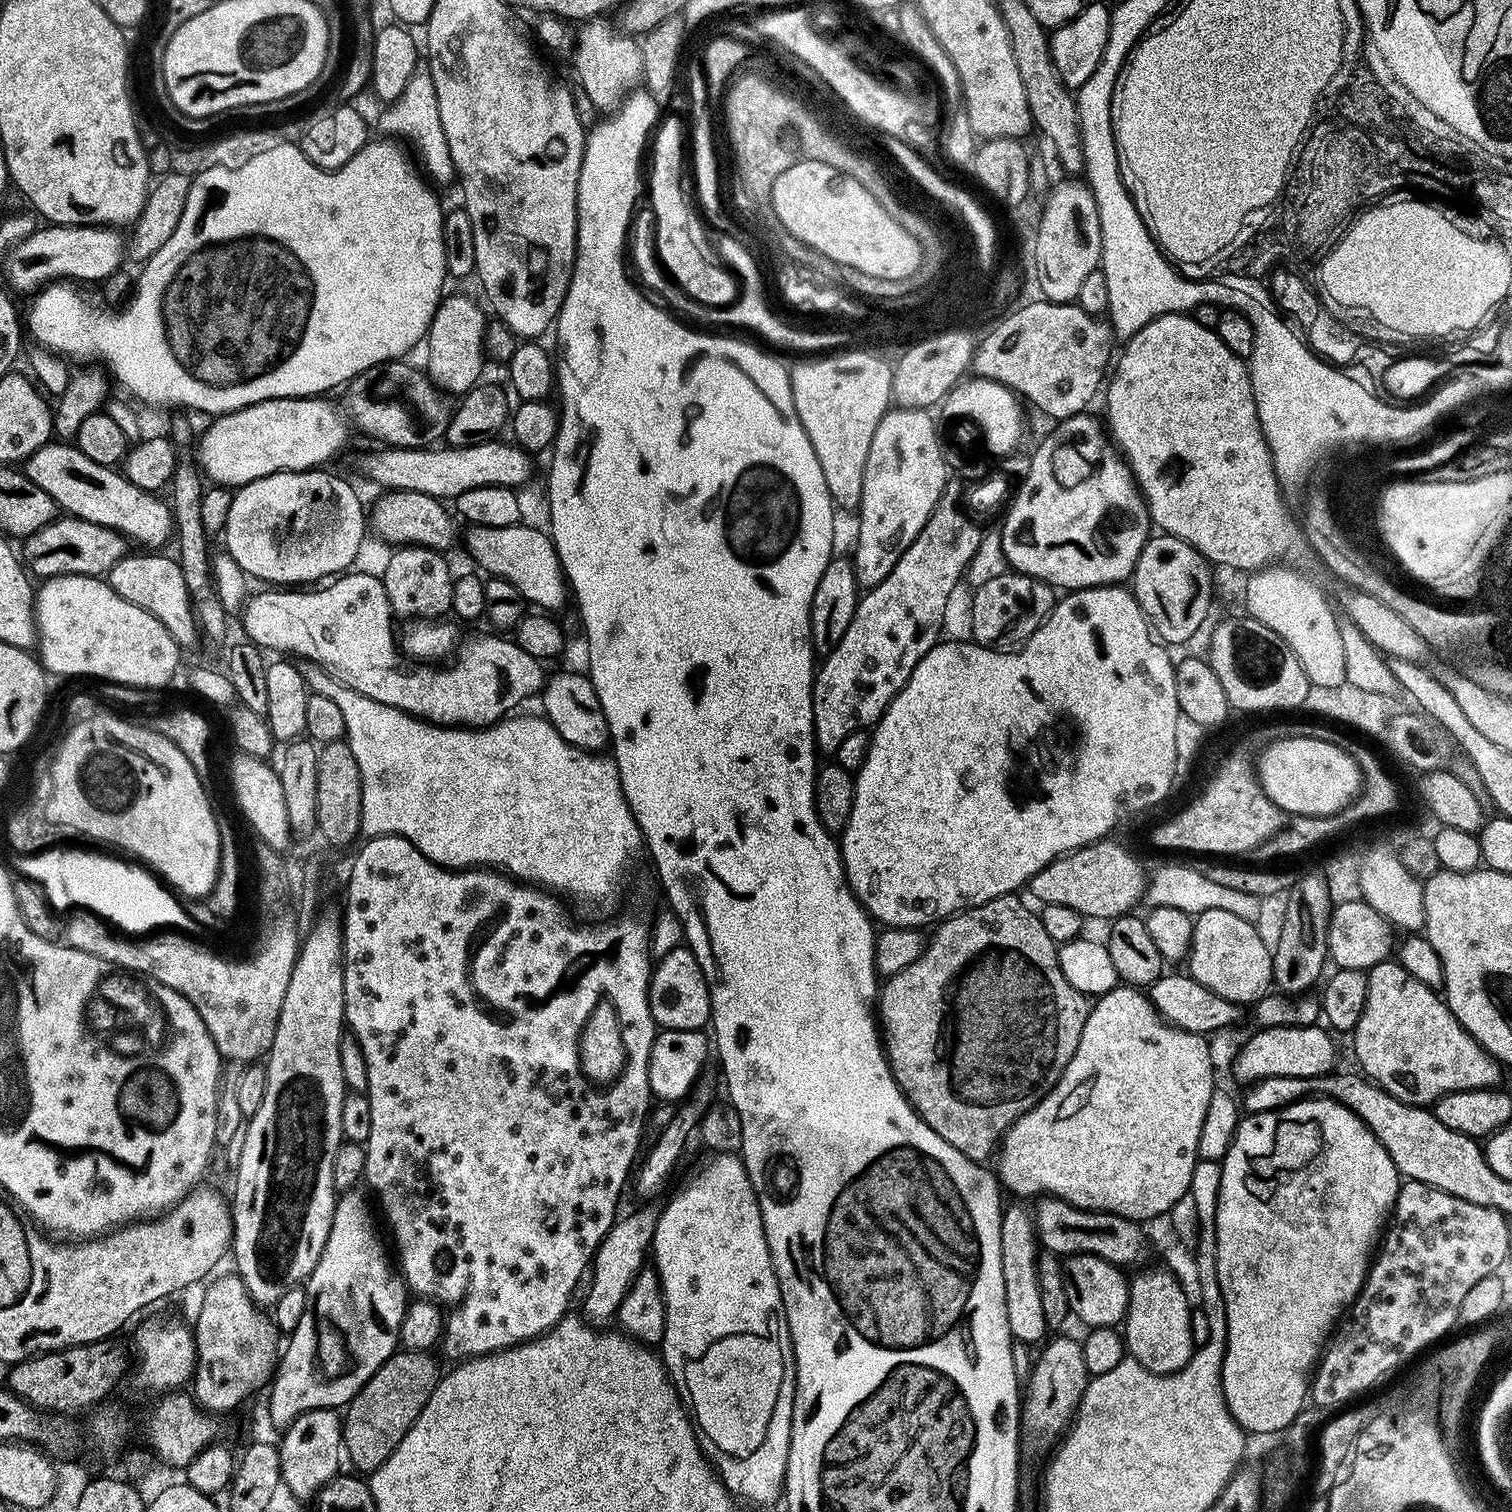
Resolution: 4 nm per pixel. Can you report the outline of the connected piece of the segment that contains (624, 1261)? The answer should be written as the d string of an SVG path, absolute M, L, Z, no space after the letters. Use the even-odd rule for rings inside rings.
M656 1202L645 1203L642 1207L644 1208L641 1212L632 1212L629 1216L621 1215L596 1248L595 1257L590 1265L590 1279L587 1281L588 1293L584 1296L583 1315L589 1321L608 1320L611 1316L613 1319L619 1313L620 1303L624 1301L628 1287L634 1282L640 1269L645 1267L662 1208Z

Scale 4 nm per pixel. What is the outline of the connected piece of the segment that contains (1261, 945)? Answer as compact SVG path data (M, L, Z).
M1206 910L1193 923L1191 951L1186 957L1187 975L1237 1006L1252 1006L1273 987L1273 949L1260 937L1257 925L1227 910Z

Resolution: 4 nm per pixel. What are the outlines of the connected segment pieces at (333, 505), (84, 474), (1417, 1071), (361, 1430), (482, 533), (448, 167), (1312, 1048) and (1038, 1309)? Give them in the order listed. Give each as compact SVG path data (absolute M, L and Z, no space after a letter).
M326 470L309 471L284 471L272 473L268 477L258 478L235 489L236 497L232 500L232 505L228 508L228 517L224 520L224 544L223 547L230 553L234 561L249 577L257 576L260 580L269 580L272 586L308 586L311 580L320 580L323 576L327 578L335 577L345 570L351 569L354 562L354 556L358 552L359 544L366 537L364 531L364 522L366 526L366 508L360 504L358 496L355 493L353 485L344 481L342 477L335 476L332 472Z
M49 443L31 457L31 464L33 473L48 472L39 477L40 488L46 490L69 517L112 528L129 541L145 544L148 550L163 549L160 547L173 539L173 509L167 499L159 500L157 493L134 486L115 467L92 461L71 443Z
M1392 958L1374 965L1367 973L1367 978L1366 1006L1350 1039L1352 1048L1356 1051L1356 1060L1360 1063L1359 1071L1368 1080L1402 1103L1419 1106L1435 1105L1441 1096L1448 1096L1452 1092L1495 1089L1499 1085L1496 1083L1499 1082L1502 1071L1500 1061L1461 1026L1458 1018L1454 1018L1454 1014L1448 1009L1447 1003L1439 995L1436 997L1429 985L1408 975L1407 969Z
M397 1351L347 1405L342 1416L342 1444L347 1459L349 1456L361 1468L361 1473L371 1474L386 1463L435 1392L442 1379L442 1371L432 1355L431 1351Z
M521 522L510 527L469 525L462 536L473 560L493 577L505 578L521 592L527 603L538 605L546 612L555 612L568 599L567 579L552 537L538 528Z
M417 70L410 82L406 82L406 90L393 104L385 107L376 125L377 131L384 134L404 136L415 142L416 150L426 168L425 173L435 182L446 184L455 179L453 159L450 158L449 147L445 142L445 131L442 130L441 115L438 114L437 94L434 90L434 78L427 70Z
M1298 1025L1261 1027L1256 1033L1252 1032L1237 1051L1231 1075L1236 1075L1238 1079L1245 1080L1245 1085L1251 1086L1257 1081L1275 1076L1313 1078L1331 1073L1337 1067L1336 1044L1332 1041L1333 1033L1327 1027L1324 1027L1325 1029L1320 1027Z
M1012 1208L1000 1218L1002 1230L1002 1282L1006 1286L1006 1318L1012 1331L1013 1341L1039 1345L1049 1335L1046 1316L1042 1314L1042 1294L1038 1286L1036 1258L1038 1241L1031 1215L1020 1208Z

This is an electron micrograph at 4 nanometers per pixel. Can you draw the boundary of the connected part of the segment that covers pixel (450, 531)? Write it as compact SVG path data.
M392 490L374 502L370 522L371 525L372 522L374 524L373 531L390 544L396 546L420 544L425 548L448 552L455 540L457 542L458 532L456 536L456 526L443 506L445 505L432 495L418 491Z

